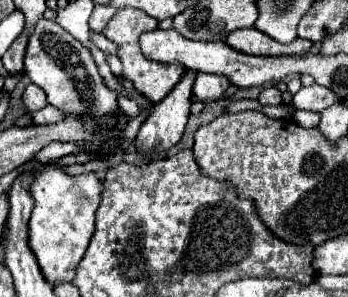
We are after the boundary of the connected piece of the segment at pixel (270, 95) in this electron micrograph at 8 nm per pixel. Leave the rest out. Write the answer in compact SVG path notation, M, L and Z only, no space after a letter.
M268 86L268 88L264 88L262 92L260 92L260 96L258 96L258 102L262 104L262 106L278 106L278 104L282 104L282 94L280 94L280 90L276 88L276 86Z

